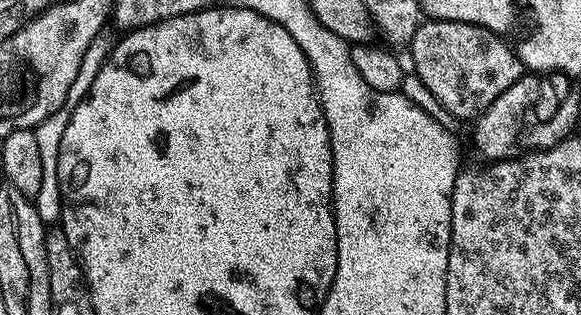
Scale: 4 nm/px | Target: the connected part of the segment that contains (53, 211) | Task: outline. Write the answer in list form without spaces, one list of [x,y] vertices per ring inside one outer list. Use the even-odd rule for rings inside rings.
[[[105,31],[95,39],[91,39],[91,47],[87,47],[87,51],[83,55],[83,63],[79,63],[79,75],[75,75],[75,83],[71,83],[71,91],[67,91],[67,99],[50,117],[44,117],[35,126],[35,140],[39,142],[39,156],[43,162],[43,183],[39,186],[39,195],[35,198],[35,204],[39,219],[43,222],[57,223],[61,220],[61,184],[57,178],[59,143],[63,143],[63,131],[67,131],[67,123],[71,119],[74,107],[88,97],[91,83],[95,83],[95,75],[99,75],[99,71],[105,60],[109,58],[114,44],[114,38],[109,38],[108,32]]]

